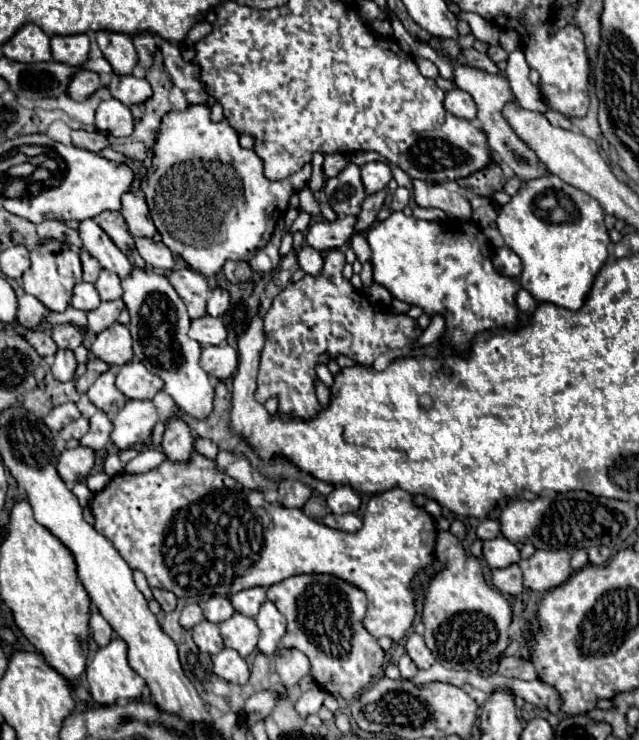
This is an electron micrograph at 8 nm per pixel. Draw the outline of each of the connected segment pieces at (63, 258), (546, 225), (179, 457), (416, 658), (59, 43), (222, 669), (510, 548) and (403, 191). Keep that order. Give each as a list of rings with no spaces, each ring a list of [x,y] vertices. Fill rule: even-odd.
[[[46,241],[30,253],[30,259],[32,267],[22,275],[24,291],[34,295],[46,309],[62,313],[70,305],[74,285],[82,281],[82,265],[78,253],[74,253],[60,241]]]
[[[556,175],[526,181],[512,199],[498,209],[498,231],[522,259],[520,285],[540,303],[556,303],[576,311],[582,307],[596,271],[608,257],[610,237],[604,227],[604,211],[580,189]]]
[[[178,417],[168,419],[166,433],[162,439],[162,453],[172,463],[188,463],[194,455],[194,437],[184,421]]]
[[[412,633],[406,641],[406,653],[410,655],[410,659],[418,665],[418,669],[428,669],[430,665],[436,663],[432,651],[426,647],[424,637],[418,633]]]
[[[54,35],[52,37],[52,57],[54,61],[80,67],[88,59],[90,39],[88,35]]]
[[[222,649],[220,653],[216,653],[212,657],[214,661],[214,673],[230,683],[238,683],[244,685],[248,683],[248,663],[238,655],[238,651],[234,649]]]
[[[498,535],[496,539],[484,541],[484,559],[490,569],[504,569],[520,561],[520,551],[516,549],[514,543]]]
[[[398,187],[392,195],[392,211],[402,211],[410,201],[410,191],[406,187]]]

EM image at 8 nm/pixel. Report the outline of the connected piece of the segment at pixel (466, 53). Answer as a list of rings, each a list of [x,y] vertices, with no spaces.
[[[464,49],[462,57],[466,59],[466,63],[470,67],[476,67],[476,69],[482,69],[482,71],[488,71],[488,73],[498,73],[496,63],[486,53],[478,53],[476,49]]]

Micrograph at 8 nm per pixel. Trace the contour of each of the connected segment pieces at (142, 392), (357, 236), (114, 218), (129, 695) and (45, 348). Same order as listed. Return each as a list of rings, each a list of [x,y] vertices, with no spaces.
[[[126,363],[116,375],[116,387],[128,399],[154,399],[164,387],[164,381],[158,375],[152,375],[142,363]]]
[[[354,233],[352,239],[350,239],[350,245],[352,245],[352,249],[354,249],[354,253],[356,253],[360,263],[366,263],[370,259],[372,251],[370,251],[370,247],[366,243],[366,237],[362,233]]]
[[[102,211],[100,215],[94,217],[94,221],[108,233],[108,237],[116,243],[116,247],[128,257],[128,261],[136,267],[142,267],[142,269],[150,269],[144,259],[140,257],[140,253],[136,251],[134,247],[134,237],[130,235],[130,231],[126,229],[126,223],[124,223],[124,217],[120,211]]]
[[[112,639],[106,647],[100,647],[92,659],[92,663],[86,669],[90,693],[96,703],[100,705],[112,705],[118,699],[138,699],[144,689],[144,679],[128,665],[126,657],[126,643],[122,639]]]
[[[28,331],[28,333],[26,333],[26,341],[28,341],[42,357],[54,355],[56,349],[58,349],[48,331]]]

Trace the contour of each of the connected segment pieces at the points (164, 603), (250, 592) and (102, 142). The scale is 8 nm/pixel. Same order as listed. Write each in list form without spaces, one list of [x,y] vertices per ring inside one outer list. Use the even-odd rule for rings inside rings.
[[[152,589],[152,593],[154,593],[154,599],[160,603],[160,607],[162,607],[166,613],[174,611],[174,607],[176,607],[176,595],[174,595],[172,591],[164,591],[164,589]]]
[[[252,587],[252,589],[244,589],[236,595],[230,597],[234,609],[242,615],[248,615],[248,617],[256,617],[258,615],[258,609],[260,605],[266,601],[266,589],[264,587]]]
[[[80,129],[80,131],[72,131],[70,137],[72,137],[72,145],[82,147],[82,149],[88,149],[88,151],[94,151],[94,153],[102,151],[104,147],[108,147],[108,139],[100,131]]]

